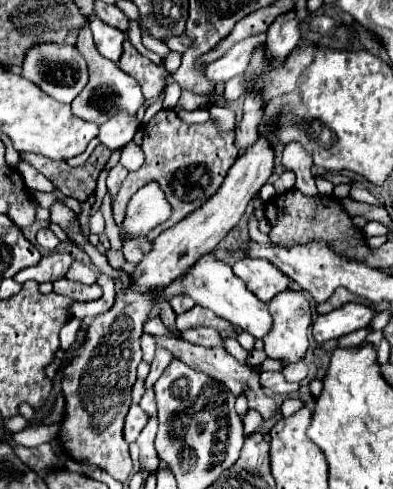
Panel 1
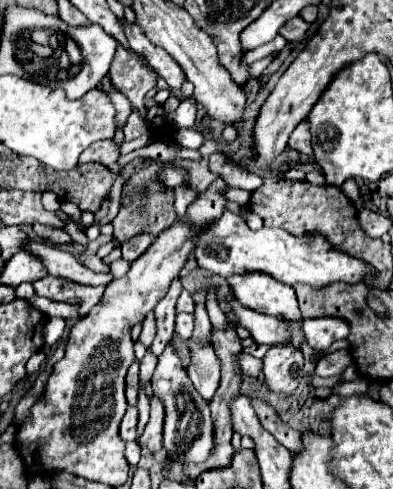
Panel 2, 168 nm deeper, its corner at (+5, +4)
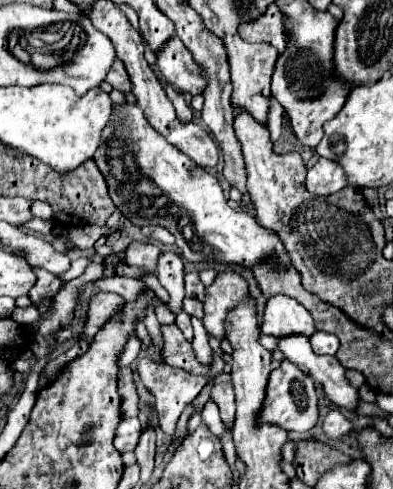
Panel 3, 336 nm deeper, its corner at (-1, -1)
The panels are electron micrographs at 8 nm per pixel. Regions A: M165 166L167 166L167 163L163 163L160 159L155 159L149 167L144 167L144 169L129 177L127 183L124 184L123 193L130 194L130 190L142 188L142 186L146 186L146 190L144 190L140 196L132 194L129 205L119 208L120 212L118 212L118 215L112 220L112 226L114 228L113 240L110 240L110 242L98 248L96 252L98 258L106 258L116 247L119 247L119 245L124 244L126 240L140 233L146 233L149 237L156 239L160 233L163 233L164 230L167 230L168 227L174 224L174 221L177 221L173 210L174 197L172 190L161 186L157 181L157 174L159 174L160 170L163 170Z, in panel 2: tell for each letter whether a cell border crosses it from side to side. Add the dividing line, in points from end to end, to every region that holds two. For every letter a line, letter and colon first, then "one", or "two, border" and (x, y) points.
A: one

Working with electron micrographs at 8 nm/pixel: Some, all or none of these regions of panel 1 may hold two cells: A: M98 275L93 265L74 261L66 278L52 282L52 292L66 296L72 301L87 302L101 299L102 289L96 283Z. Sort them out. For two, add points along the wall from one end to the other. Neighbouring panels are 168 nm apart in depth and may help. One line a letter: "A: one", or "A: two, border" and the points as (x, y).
A: two, border (66, 276), (68, 279), (83, 283), (95, 283)

